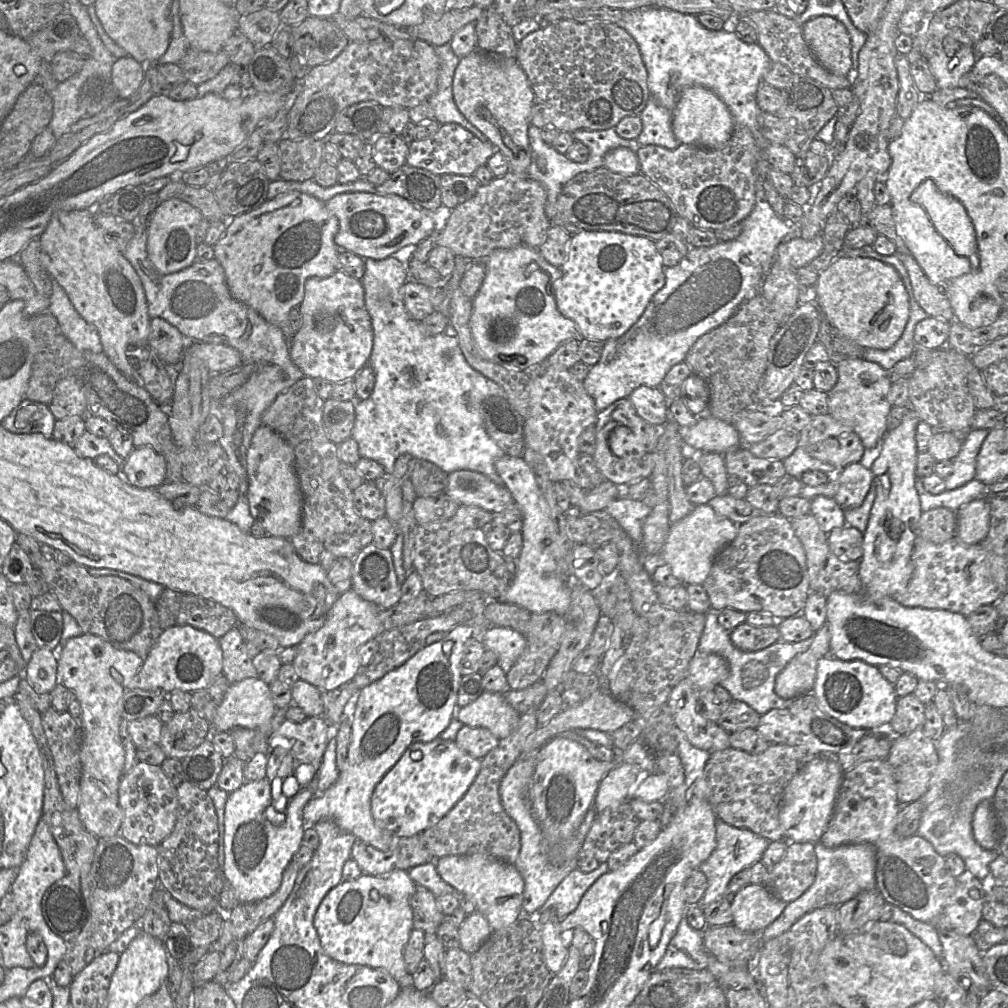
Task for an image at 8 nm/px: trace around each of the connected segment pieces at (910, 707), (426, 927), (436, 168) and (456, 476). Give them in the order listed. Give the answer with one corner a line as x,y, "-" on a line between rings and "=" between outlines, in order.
914,693
898,698
896,713
887,730
894,735
903,735
923,727
925,707
=
417,886
410,900
414,929
436,933
446,916
438,909
435,895
423,886
=
445,123
435,134
423,140
409,143
406,164
428,170
437,175
473,175
496,152
490,141
482,141
467,129
456,123
=
471,470
449,473
443,492
460,505
476,506
489,512
498,512
514,503
512,494
504,485

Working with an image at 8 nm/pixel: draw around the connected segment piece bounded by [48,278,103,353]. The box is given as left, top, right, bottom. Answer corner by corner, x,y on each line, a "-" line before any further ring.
53,278
48,312
55,316
61,331
75,347
94,353
103,351
96,328
77,312
66,291

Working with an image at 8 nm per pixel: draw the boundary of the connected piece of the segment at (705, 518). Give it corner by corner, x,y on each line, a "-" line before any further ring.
708,504
694,506
694,509
680,521
671,524
661,550
661,560
667,564
674,576
685,585
703,584
715,557
737,536
739,525
720,516

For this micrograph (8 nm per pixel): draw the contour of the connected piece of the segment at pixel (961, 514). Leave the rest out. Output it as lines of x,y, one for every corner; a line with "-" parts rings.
987,498
974,500
956,513
957,538
967,545
982,543
990,526
990,506

